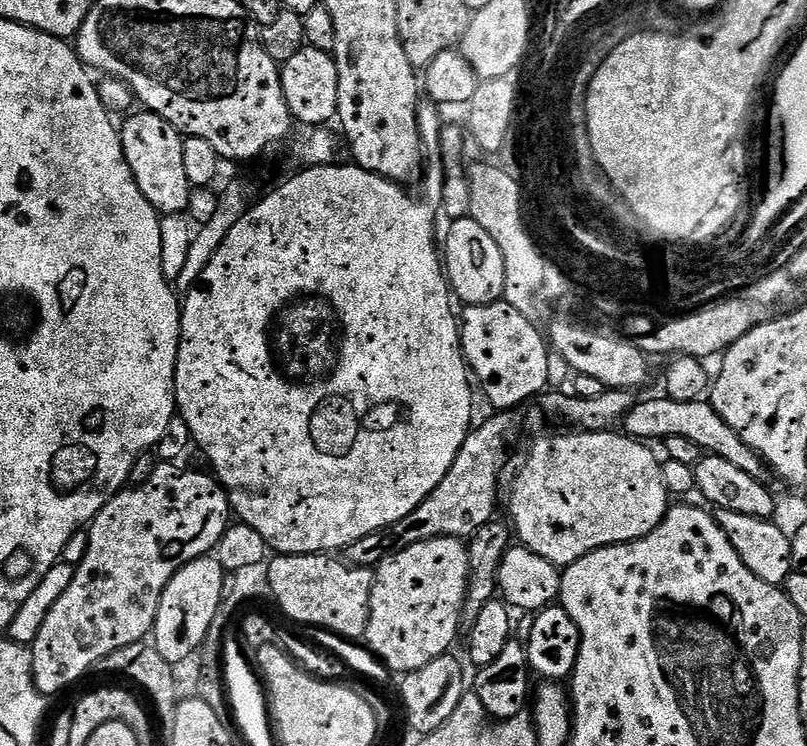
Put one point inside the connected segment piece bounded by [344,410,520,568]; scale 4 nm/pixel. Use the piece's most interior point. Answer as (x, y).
(466, 500)

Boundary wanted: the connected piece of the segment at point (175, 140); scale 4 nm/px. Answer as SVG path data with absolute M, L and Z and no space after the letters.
M140 110L121 127L124 156L130 166L143 196L151 202L162 216L177 216L185 213L189 206L193 187L186 176L186 166L182 162L184 153L183 135L160 115Z

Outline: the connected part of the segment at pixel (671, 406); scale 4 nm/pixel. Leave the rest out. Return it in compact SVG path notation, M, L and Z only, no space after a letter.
M669 398L662 400L643 400L637 402L622 421L622 428L627 435L641 442L659 440L665 442L671 437L688 438L696 442L705 453L726 458L726 462L734 462L738 470L746 470L755 480L764 480L765 461L760 453L751 448L728 423L725 422L707 399L694 401L674 401Z

